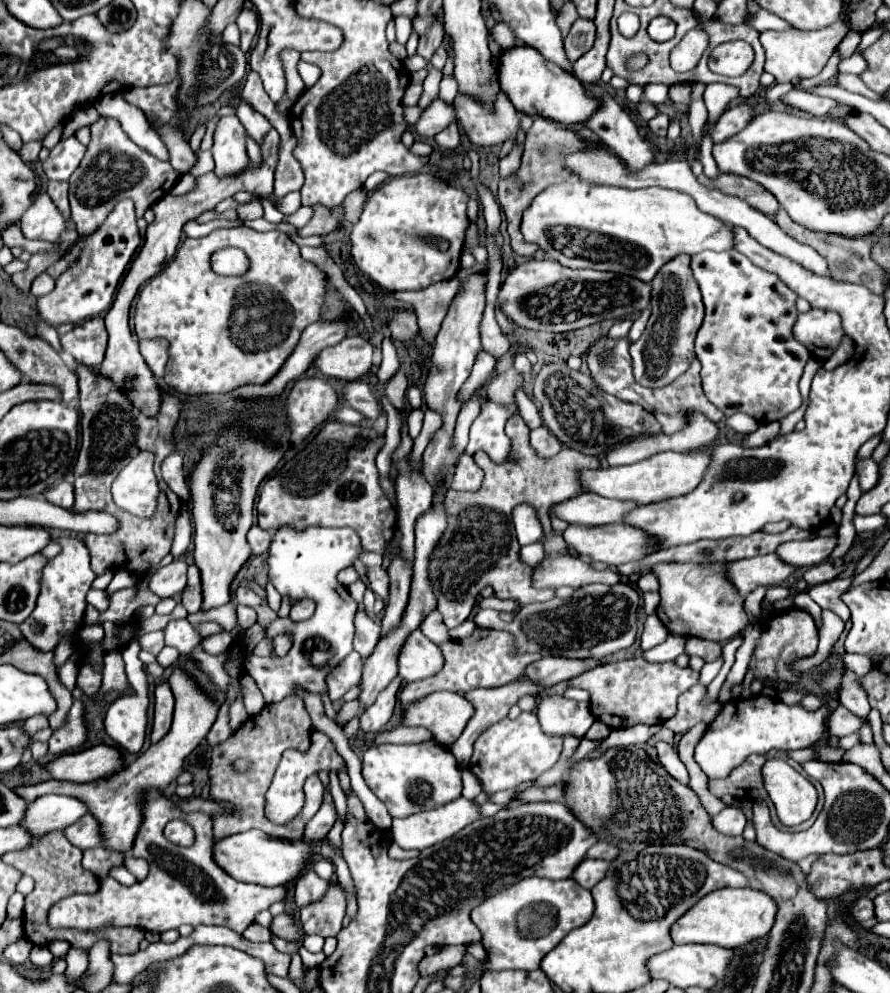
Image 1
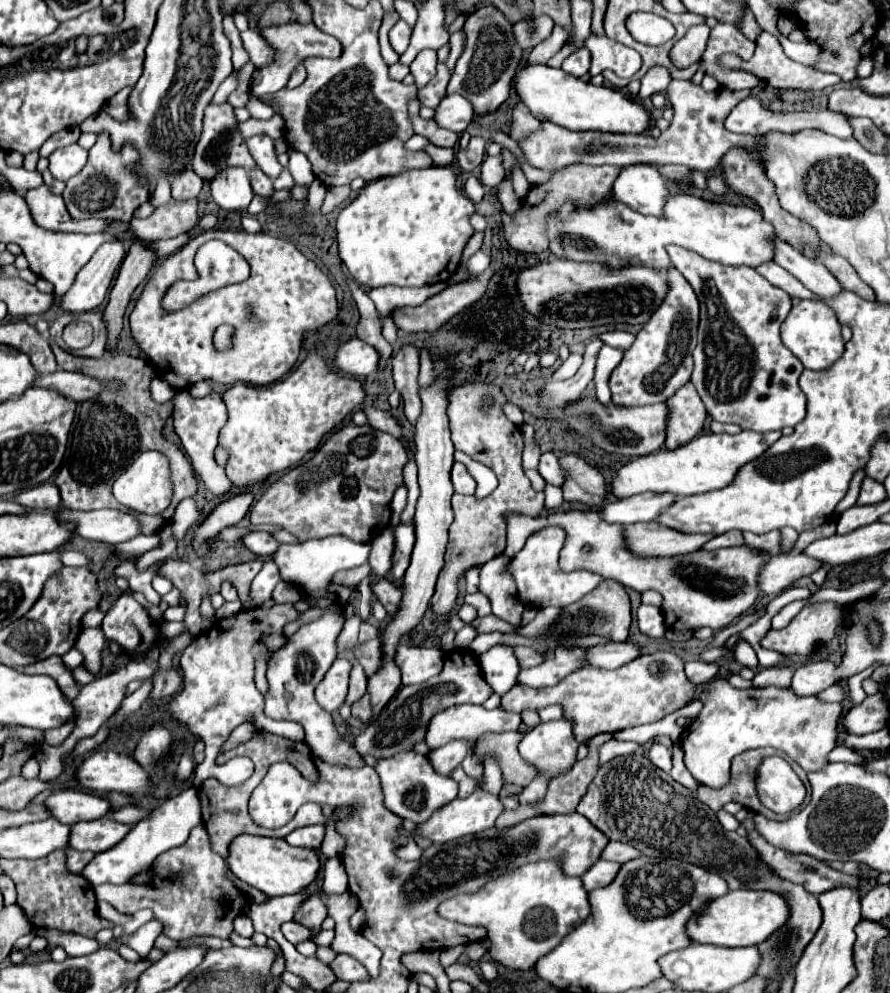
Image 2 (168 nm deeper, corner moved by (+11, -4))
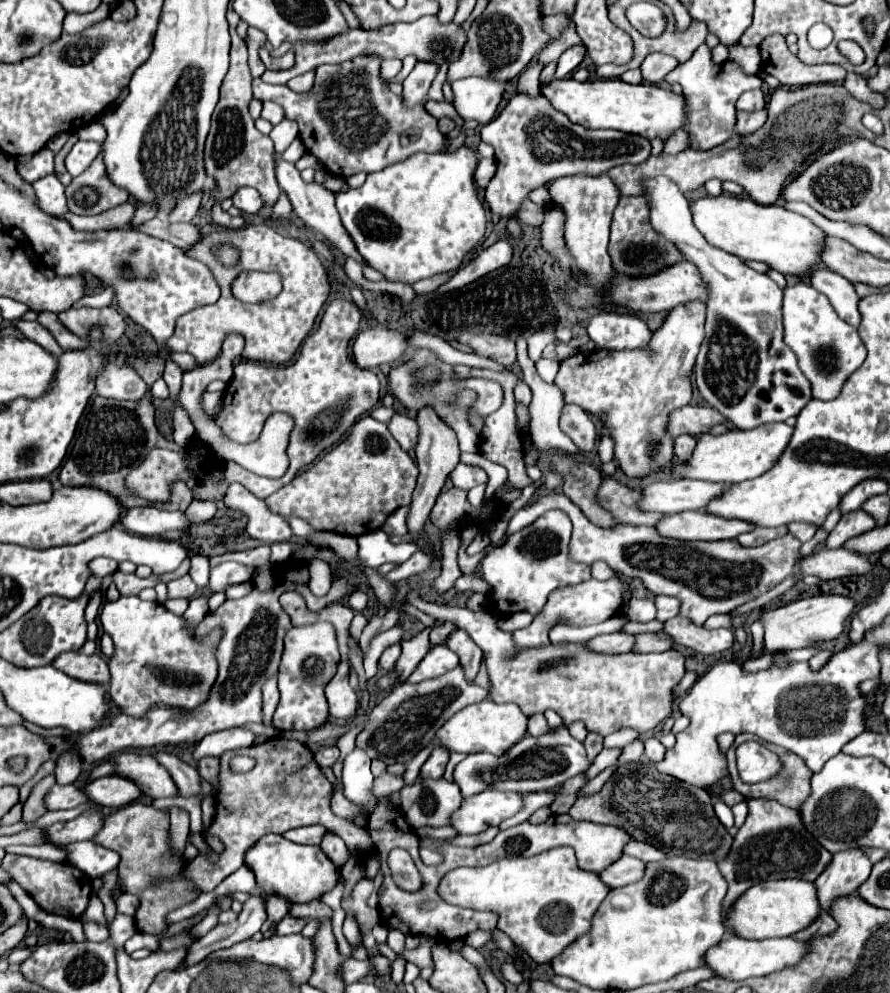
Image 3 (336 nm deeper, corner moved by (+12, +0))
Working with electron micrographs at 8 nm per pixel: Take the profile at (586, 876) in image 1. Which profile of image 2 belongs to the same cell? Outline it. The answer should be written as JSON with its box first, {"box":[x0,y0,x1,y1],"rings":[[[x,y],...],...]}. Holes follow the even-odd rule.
{"box":[581,861,621,891],"rings":[[[597,861],[591,869],[587,869],[587,873],[583,873],[583,877],[581,877],[583,887],[587,891],[591,891],[591,889],[597,889],[597,887],[609,885],[615,879],[619,867],[621,865],[613,863],[613,861]]]}

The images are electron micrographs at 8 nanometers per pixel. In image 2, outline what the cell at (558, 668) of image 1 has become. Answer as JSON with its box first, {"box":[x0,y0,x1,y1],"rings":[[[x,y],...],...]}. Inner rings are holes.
{"box":[583,643,639,669],"rings":[[[605,643],[605,645],[593,645],[587,647],[587,665],[583,667],[595,667],[595,669],[617,669],[619,665],[629,663],[639,655],[637,647],[633,643]]]}

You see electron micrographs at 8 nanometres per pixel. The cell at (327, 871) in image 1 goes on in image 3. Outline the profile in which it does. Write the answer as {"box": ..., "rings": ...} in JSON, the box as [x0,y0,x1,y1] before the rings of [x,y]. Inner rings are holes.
{"box":[372,955,390,977],"rings":[[[374,955],[372,957],[372,963],[374,963],[374,969],[376,969],[376,977],[386,977],[390,975],[390,961],[382,955]]]}

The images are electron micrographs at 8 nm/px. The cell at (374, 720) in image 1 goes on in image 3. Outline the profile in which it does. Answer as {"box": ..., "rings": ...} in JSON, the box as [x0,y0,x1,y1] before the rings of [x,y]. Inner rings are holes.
{"box":[396,631,430,681],"rings":[[[422,631],[422,633],[414,635],[412,639],[402,641],[402,655],[400,655],[398,665],[396,665],[396,671],[400,673],[402,681],[406,681],[410,677],[410,673],[418,667],[418,663],[424,659],[424,655],[428,651],[430,651],[428,631]]]}

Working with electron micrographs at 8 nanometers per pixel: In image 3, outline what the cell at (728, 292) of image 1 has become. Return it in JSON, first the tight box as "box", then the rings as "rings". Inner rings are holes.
{"box":[644,177,812,429],"rings":[[[666,177],[644,181],[650,199],[652,227],[672,241],[700,269],[708,285],[706,339],[702,341],[694,379],[700,395],[738,429],[786,421],[812,399],[810,383],[798,369],[796,355],[782,339],[782,289],[764,273],[746,267],[738,257],[710,245],[694,227],[690,203]]]}

